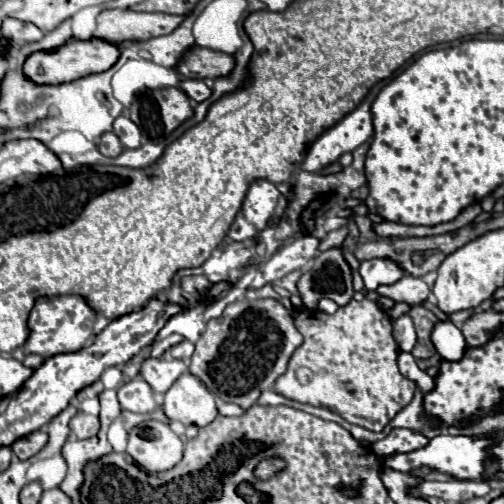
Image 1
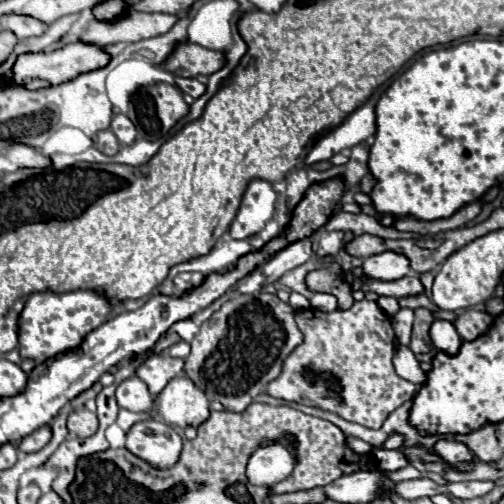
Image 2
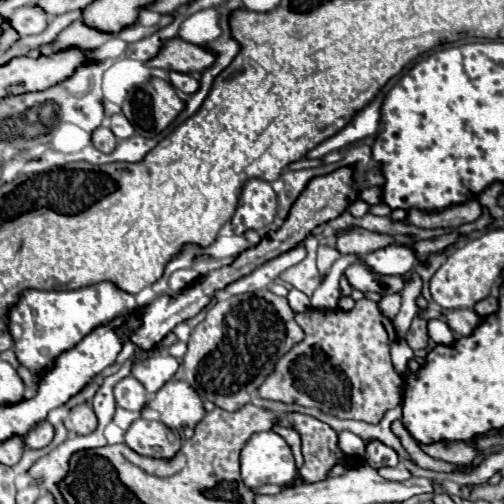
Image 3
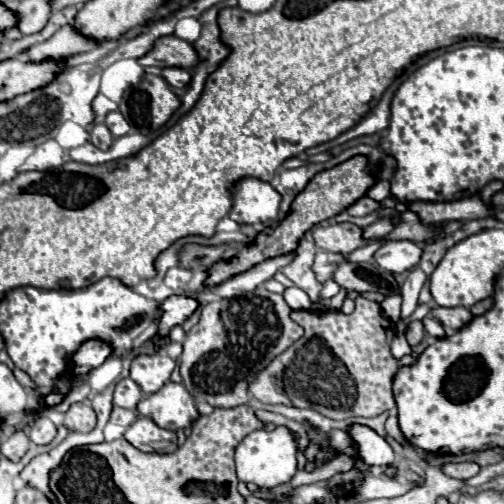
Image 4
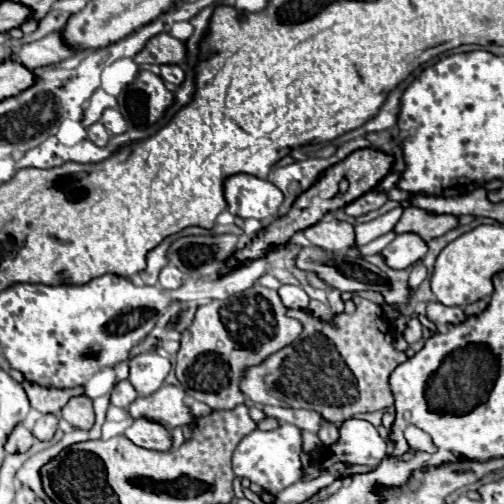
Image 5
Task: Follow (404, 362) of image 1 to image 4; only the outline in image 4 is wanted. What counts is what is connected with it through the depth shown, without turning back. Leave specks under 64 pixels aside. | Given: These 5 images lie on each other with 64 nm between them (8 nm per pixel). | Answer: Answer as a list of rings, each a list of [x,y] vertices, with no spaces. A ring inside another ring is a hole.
[[[398,332],[392,340],[392,354],[394,354],[396,358],[402,358],[402,356],[410,355],[411,353],[412,348],[408,344],[405,334],[403,332]]]

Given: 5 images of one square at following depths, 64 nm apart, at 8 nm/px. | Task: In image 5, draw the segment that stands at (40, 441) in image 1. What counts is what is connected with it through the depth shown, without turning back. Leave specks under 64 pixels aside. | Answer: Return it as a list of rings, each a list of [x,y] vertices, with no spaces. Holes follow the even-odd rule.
[[[44,414],[44,416],[36,422],[36,426],[32,428],[32,434],[34,434],[36,438],[40,438],[40,440],[50,440],[50,438],[54,436],[54,432],[56,432],[56,426],[58,426],[56,414]]]

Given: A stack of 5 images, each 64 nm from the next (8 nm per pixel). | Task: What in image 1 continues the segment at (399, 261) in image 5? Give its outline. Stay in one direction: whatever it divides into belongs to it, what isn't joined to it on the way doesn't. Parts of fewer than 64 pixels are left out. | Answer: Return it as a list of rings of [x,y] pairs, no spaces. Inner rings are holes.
[[[372,258],[360,264],[360,276],[364,278],[366,290],[374,290],[380,284],[394,284],[406,276],[404,268],[390,258]]]

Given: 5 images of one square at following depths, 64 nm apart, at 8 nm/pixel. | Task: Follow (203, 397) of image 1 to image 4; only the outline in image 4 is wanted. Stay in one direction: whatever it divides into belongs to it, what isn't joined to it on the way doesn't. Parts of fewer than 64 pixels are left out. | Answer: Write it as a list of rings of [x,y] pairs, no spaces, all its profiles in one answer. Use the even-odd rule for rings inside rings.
[[[168,382],[158,392],[142,398],[136,408],[150,408],[148,416],[158,426],[177,431],[190,428],[198,418],[192,396],[182,384]]]

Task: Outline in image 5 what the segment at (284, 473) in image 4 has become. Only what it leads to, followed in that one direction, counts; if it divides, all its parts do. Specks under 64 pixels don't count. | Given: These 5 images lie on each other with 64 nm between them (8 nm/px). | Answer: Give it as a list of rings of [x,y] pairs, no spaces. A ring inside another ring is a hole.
[[[282,424],[280,428],[270,432],[254,430],[252,434],[248,434],[234,450],[232,464],[236,476],[246,476],[248,480],[262,486],[264,490],[278,494],[280,490],[302,480],[304,470],[300,462],[300,452],[302,452],[302,430],[294,424]]]

